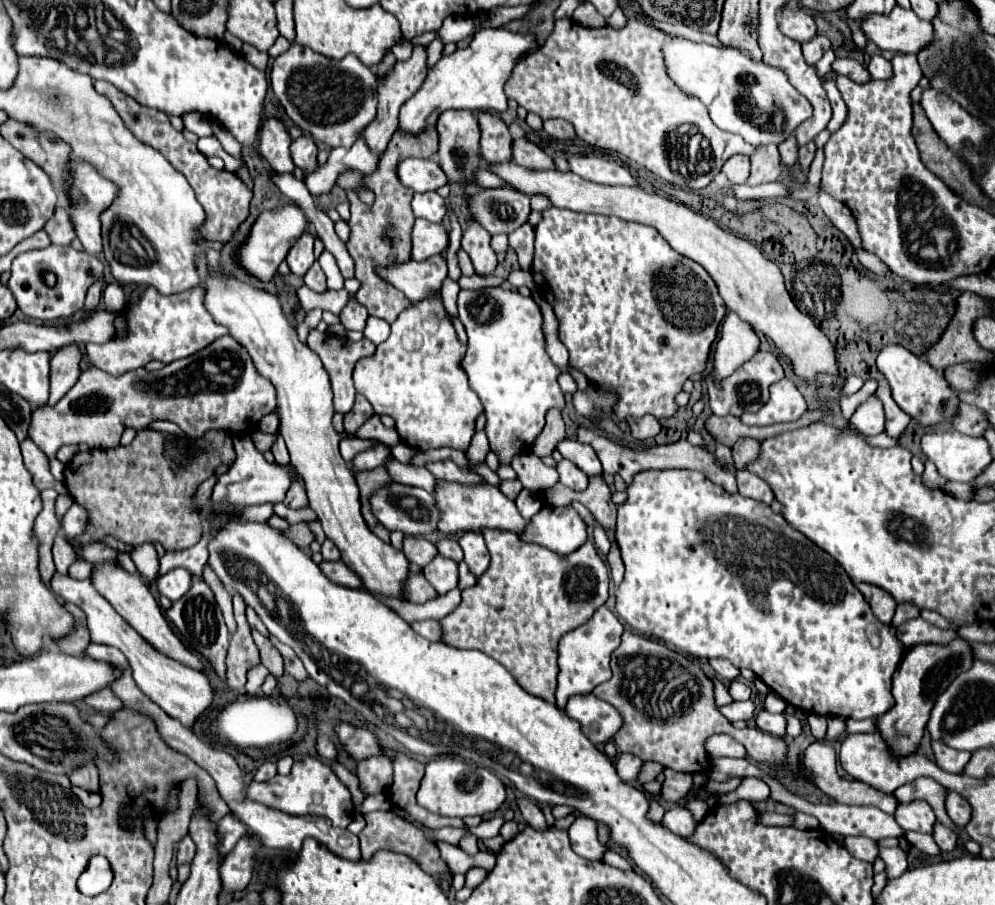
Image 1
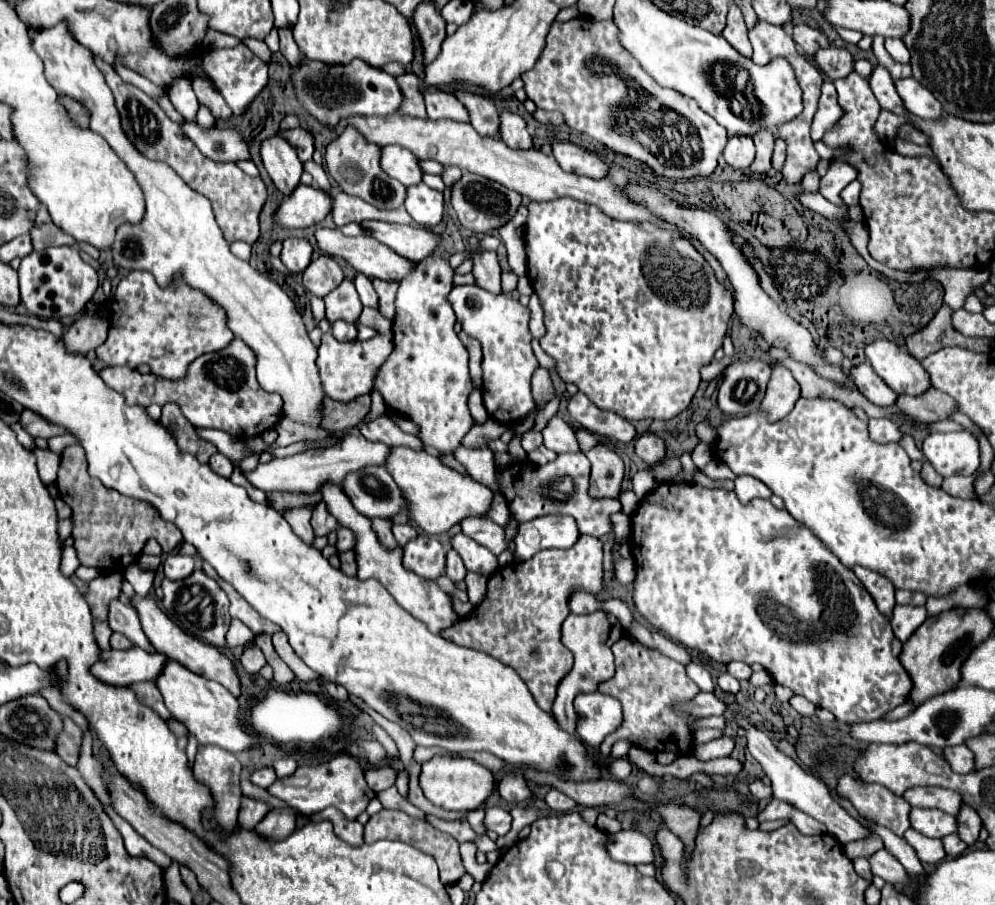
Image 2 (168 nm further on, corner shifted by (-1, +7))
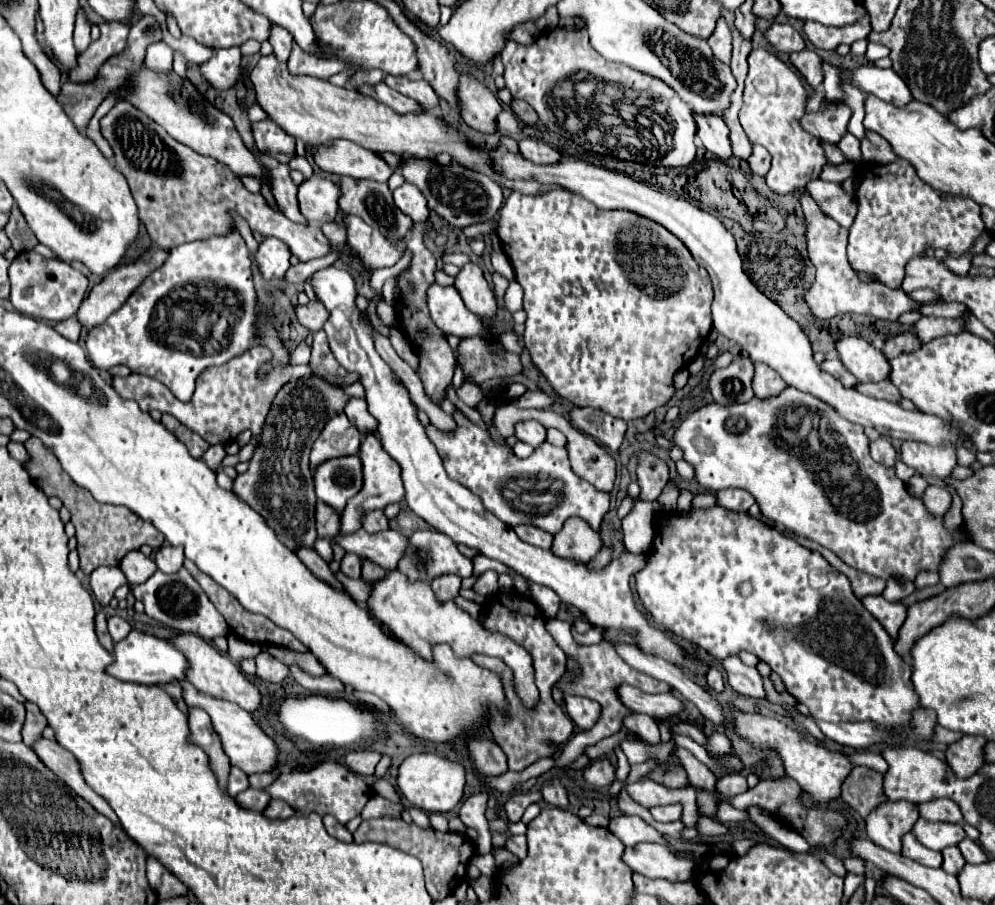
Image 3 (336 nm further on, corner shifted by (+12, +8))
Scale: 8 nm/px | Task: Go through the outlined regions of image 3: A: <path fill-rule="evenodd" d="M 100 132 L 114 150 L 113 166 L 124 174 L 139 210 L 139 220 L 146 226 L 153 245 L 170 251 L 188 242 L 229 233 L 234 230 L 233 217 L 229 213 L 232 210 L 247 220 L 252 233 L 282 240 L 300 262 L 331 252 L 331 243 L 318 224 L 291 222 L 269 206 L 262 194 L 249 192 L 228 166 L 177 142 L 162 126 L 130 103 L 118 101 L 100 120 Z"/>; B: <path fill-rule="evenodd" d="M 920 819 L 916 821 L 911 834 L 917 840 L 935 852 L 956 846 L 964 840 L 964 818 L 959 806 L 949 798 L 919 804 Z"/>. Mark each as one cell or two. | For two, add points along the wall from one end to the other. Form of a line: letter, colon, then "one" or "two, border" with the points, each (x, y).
A: one
B: two, border (921, 817), (929, 821), (948, 821), (962, 825)

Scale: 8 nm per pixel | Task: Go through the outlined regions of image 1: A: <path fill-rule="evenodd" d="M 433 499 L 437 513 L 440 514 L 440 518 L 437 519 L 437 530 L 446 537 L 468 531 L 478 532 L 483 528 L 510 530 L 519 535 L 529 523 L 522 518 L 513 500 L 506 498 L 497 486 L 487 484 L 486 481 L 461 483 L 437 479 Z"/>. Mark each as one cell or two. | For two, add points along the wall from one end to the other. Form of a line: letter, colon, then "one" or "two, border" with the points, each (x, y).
A: one

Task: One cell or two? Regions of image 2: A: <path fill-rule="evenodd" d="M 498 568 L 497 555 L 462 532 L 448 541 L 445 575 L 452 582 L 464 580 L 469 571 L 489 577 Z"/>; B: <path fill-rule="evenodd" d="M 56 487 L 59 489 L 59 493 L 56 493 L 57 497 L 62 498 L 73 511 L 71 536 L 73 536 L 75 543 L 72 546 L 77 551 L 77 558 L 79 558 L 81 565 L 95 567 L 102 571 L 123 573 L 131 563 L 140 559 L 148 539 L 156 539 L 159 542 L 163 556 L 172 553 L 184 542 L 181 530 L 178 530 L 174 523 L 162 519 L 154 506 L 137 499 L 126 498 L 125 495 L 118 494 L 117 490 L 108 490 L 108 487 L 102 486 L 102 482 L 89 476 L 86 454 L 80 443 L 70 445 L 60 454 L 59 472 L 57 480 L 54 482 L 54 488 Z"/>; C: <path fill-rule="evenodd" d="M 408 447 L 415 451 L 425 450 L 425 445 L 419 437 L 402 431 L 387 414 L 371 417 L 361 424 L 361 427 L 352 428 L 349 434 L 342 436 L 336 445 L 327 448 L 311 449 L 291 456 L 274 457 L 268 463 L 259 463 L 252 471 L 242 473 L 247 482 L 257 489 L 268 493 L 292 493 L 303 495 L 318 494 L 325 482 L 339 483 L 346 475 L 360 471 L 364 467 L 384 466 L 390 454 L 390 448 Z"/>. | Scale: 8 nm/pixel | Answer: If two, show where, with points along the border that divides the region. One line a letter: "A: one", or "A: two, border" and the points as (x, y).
A: two, border (448, 547), (451, 547), (457, 553), (467, 572)
B: one
C: two, border (359, 429), (369, 440), (382, 442), (389, 448)

